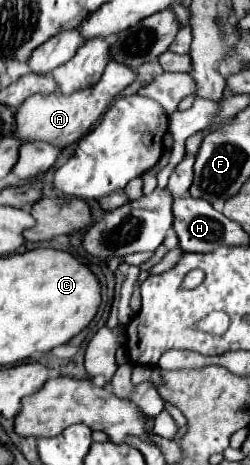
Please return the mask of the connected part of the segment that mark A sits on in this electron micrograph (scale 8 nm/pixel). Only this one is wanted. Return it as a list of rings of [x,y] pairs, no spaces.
[[[110,60],[102,78],[90,88],[82,88],[72,94],[64,94],[60,90],[56,90],[56,94],[34,94],[16,110],[16,136],[22,142],[44,140],[60,148],[70,146],[90,132],[90,128],[98,122],[98,118],[112,104],[112,100],[134,80],[136,80],[136,70],[116,60]]]

